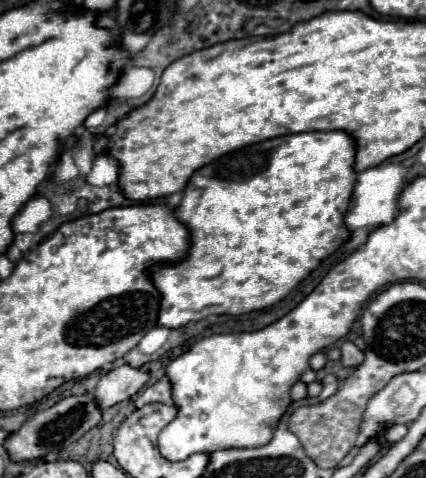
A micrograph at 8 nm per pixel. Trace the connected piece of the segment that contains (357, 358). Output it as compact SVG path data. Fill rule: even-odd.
M344 342L342 346L340 346L340 350L342 350L342 364L344 366L358 366L358 364L362 364L362 360L364 360L364 352L354 344L354 342Z

